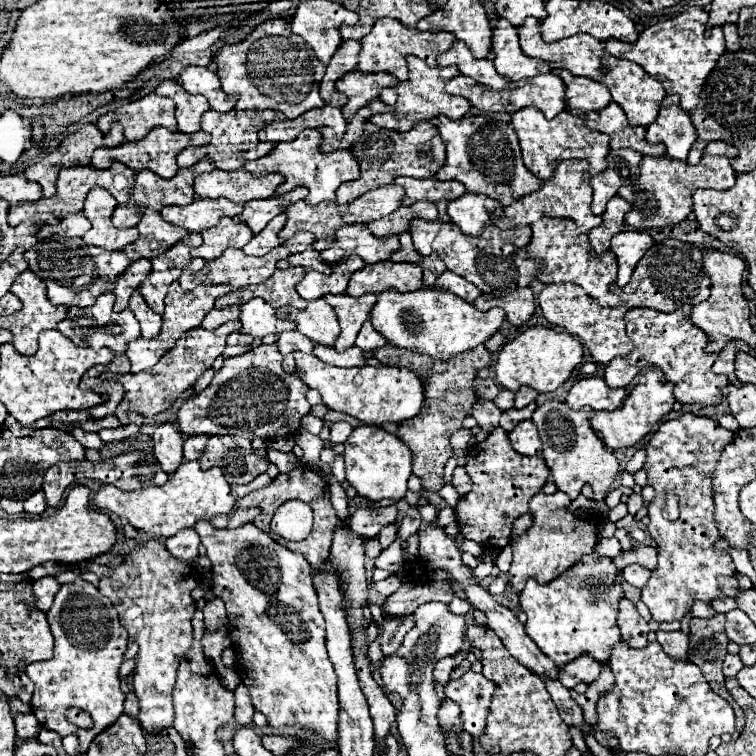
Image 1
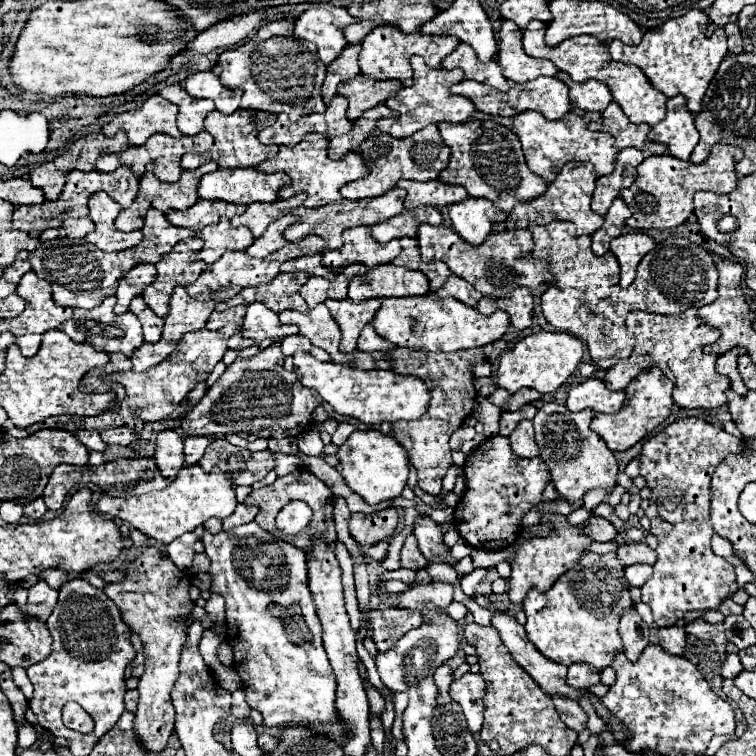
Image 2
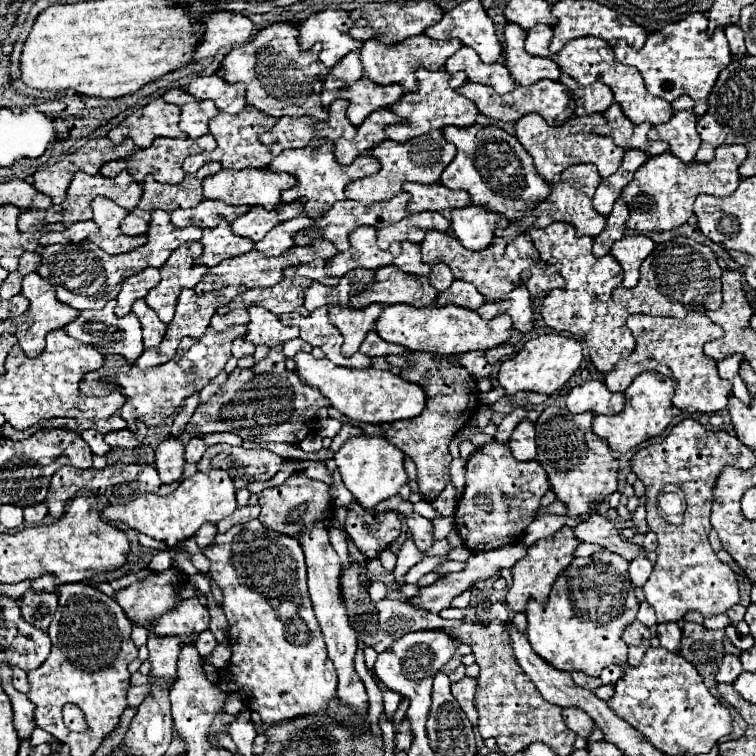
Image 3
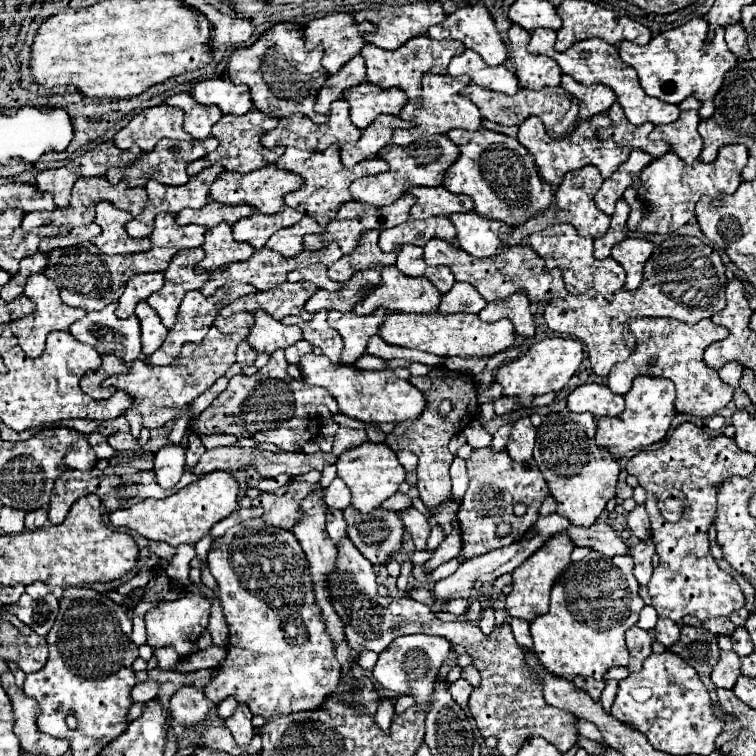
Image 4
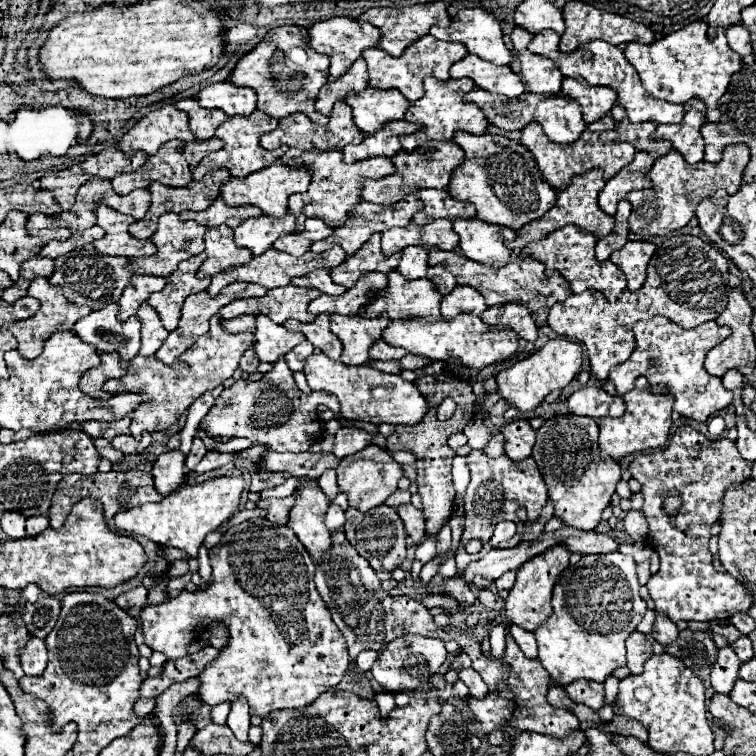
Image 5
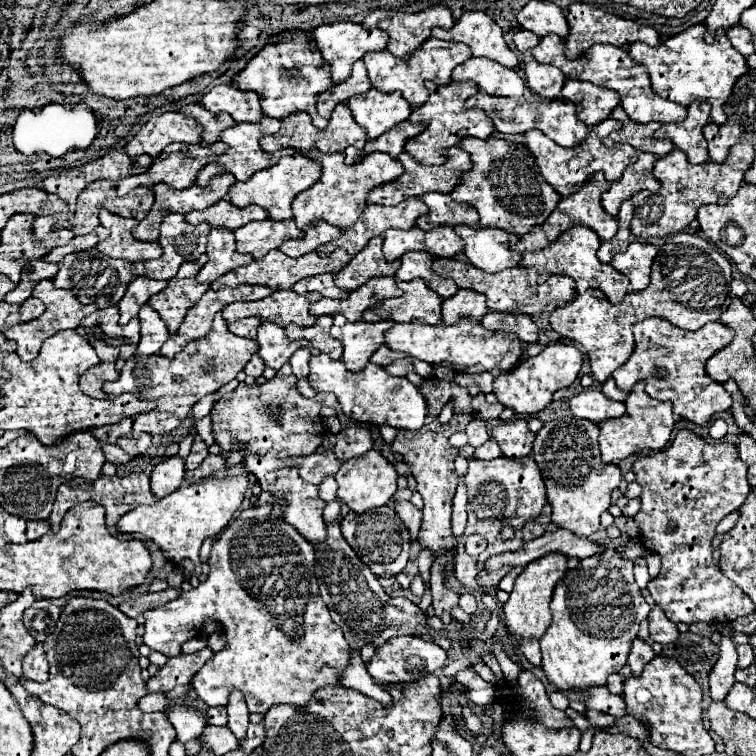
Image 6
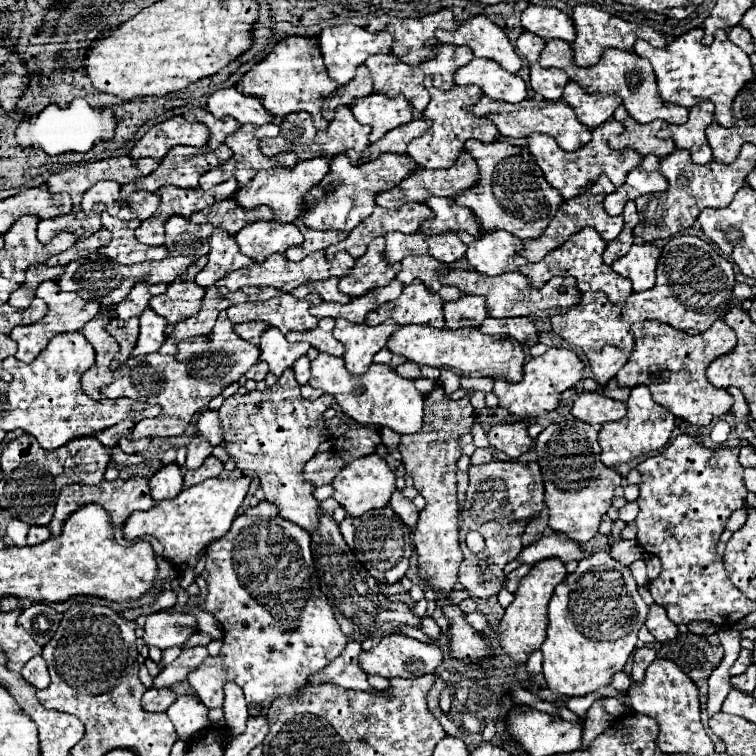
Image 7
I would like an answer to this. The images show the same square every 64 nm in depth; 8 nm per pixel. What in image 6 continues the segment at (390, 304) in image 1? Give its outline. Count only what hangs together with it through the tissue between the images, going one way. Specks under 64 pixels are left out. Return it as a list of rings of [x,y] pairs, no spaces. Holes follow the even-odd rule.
[[[462,318],[450,326],[448,324],[428,326],[420,322],[396,322],[386,332],[386,346],[390,346],[396,352],[414,356],[418,360],[424,360],[430,364],[454,366],[470,374],[478,374],[486,370],[512,370],[518,358],[522,356],[520,340],[514,334],[486,330],[482,324],[478,324],[472,318]]]

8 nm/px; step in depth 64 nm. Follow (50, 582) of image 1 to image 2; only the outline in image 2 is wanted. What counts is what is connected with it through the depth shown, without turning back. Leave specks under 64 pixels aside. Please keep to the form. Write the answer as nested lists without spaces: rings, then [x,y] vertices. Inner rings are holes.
[[[38,580],[30,588],[26,612],[30,612],[30,616],[36,616],[36,618],[46,622],[50,612],[52,612],[52,608],[54,608],[54,604],[56,604],[56,598],[58,598],[58,590],[50,588],[44,580]]]

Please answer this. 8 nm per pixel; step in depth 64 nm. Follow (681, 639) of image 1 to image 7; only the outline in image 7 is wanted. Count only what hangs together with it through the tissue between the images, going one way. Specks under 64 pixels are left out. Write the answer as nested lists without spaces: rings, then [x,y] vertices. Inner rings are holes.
[[[658,604],[650,606],[646,626],[648,626],[650,634],[656,638],[656,642],[670,642],[670,640],[674,640],[678,636],[676,624],[668,620],[664,608],[660,608]]]

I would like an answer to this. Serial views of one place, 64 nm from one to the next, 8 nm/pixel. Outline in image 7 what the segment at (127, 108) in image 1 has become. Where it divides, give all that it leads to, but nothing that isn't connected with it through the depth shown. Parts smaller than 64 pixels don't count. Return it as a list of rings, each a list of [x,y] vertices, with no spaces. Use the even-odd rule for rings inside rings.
[[[172,116],[164,122],[154,124],[130,150],[132,158],[162,158],[168,148],[176,144],[184,146],[206,146],[208,140],[208,128],[200,122],[188,122],[184,116]]]

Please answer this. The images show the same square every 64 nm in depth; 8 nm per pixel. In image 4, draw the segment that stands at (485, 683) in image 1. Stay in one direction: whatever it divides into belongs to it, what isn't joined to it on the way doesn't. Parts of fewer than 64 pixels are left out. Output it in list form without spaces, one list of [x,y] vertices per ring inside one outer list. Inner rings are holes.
[[[460,678],[460,680],[456,680],[454,684],[450,684],[450,694],[452,694],[452,698],[460,704],[460,708],[468,714],[468,712],[470,712],[468,700],[470,700],[470,694],[472,694],[472,684],[470,684],[468,680]]]

